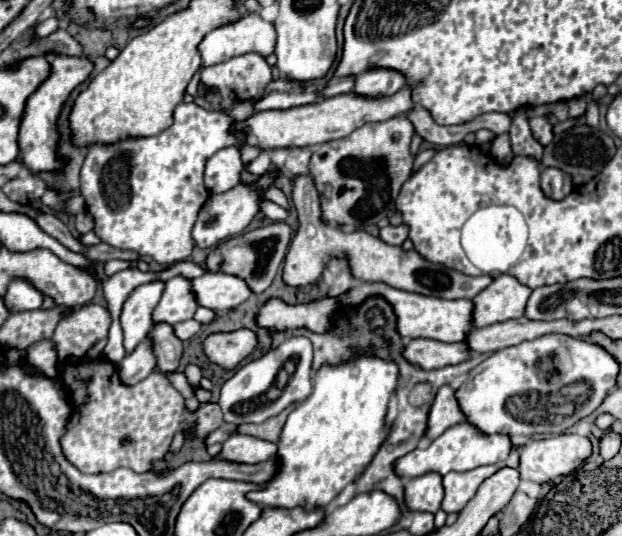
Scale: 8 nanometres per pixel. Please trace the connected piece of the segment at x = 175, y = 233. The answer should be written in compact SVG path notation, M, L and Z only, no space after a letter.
M182 102L176 106L174 124L158 136L124 138L114 144L92 144L82 166L80 192L88 212L96 220L94 232L102 238L102 242L120 250L132 250L140 256L150 256L164 266L184 262L194 248L192 226L202 204L210 196L208 188L204 186L206 160L222 148L240 146L246 142L246 134L236 130L234 124L236 122L224 112L204 110L194 102Z

